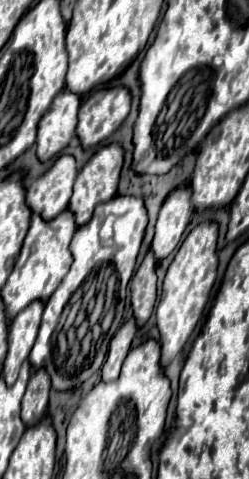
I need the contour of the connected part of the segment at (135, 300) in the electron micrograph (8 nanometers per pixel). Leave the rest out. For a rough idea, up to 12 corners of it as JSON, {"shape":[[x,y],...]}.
{"shape":[[149,250],[133,274],[131,306],[143,326],[155,306],[157,258]]}

